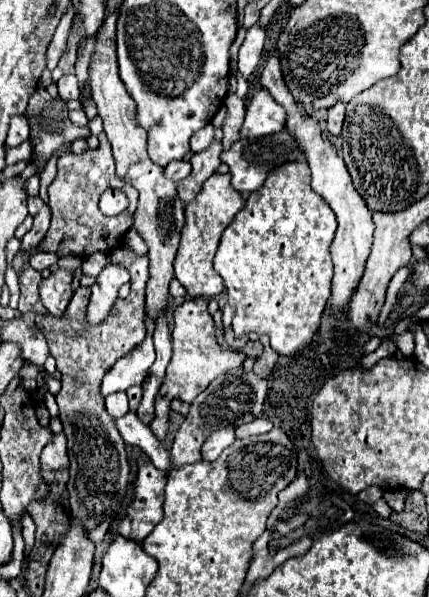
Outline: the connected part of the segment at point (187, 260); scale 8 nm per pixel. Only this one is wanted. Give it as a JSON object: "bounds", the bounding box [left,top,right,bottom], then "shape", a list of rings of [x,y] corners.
{"bounds":[174,174,244,298],"shape":[[[212,174],[200,194],[186,204],[186,224],[182,228],[182,242],[176,254],[174,262],[174,276],[176,280],[186,288],[186,294],[196,298],[196,296],[218,296],[224,290],[222,278],[214,272],[212,260],[220,242],[220,236],[224,228],[232,222],[232,218],[238,214],[238,210],[244,206],[244,198],[240,192],[236,192],[230,184],[230,174]]]}

